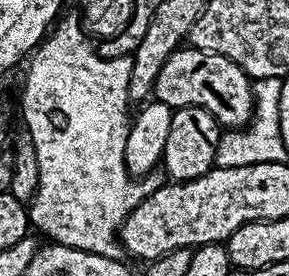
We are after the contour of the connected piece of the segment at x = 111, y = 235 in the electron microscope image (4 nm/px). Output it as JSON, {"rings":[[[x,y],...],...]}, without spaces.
{"rings":[[[75,17],[63,18],[51,27],[50,33],[27,59],[28,71],[24,74],[24,87],[20,90],[23,125],[33,136],[40,173],[36,194],[27,203],[28,221],[48,237],[45,239],[57,246],[78,248],[107,258],[120,258],[120,226],[147,194],[153,194],[162,185],[162,178],[156,172],[141,178],[133,176],[124,163],[130,125],[128,85],[131,57],[101,58],[97,47],[91,46],[92,42],[79,21]]]}

